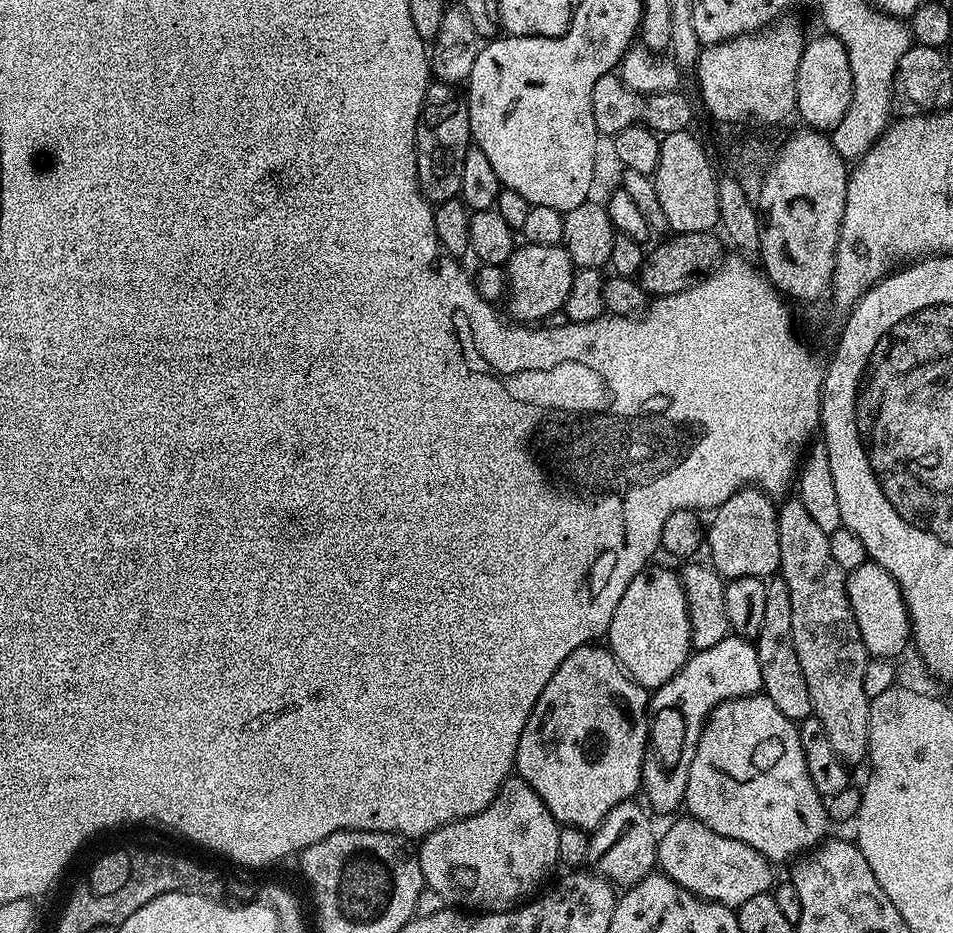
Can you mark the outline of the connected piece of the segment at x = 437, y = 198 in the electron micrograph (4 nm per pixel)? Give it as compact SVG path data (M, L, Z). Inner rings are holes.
M432 82L424 95L420 117L416 123L416 181L420 193L435 206L447 200L457 199L462 186L462 162L466 150L472 144L468 102L451 84Z

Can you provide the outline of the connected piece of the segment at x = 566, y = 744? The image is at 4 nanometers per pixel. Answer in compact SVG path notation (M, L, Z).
M585 646L574 650L574 654L570 654L570 658L566 658L566 662L562 662L562 666L558 666L558 670L554 670L554 678L550 678L550 682L546 682L546 690L542 690L542 694L538 694L538 702L534 702L534 710L522 730L522 738L518 738L518 750L514 761L515 775L521 776L536 791L538 798L542 798L542 802L546 802L550 814L557 822L570 828L585 830L594 830L606 818L606 814L614 805L633 799L641 791L640 775L642 774L644 752L648 748L650 723L649 689L635 684L632 677L620 667L620 663L607 647L596 647L600 646Z

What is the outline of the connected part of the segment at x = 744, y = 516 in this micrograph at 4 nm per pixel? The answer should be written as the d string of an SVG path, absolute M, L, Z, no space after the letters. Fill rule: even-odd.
M755 486L739 488L733 496L726 498L719 508L711 513L712 521L706 524L706 553L711 567L715 568L721 576L728 580L740 578L772 578L780 570L780 539L778 538L778 515L777 505L773 497L766 492L761 492Z

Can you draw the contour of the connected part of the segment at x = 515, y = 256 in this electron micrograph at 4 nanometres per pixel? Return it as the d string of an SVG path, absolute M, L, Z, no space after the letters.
M521 243L512 249L512 257L508 259L506 271L506 305L508 304L509 312L507 315L516 322L540 322L548 314L563 309L577 269L570 254L562 246L534 246Z

